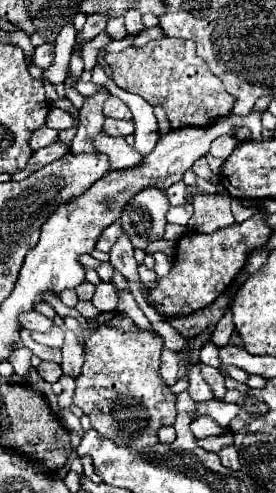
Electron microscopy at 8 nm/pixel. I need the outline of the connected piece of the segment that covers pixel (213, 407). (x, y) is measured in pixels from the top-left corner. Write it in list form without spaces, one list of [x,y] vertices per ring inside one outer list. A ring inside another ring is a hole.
[[[208,400],[208,402],[198,402],[196,404],[196,414],[198,416],[210,416],[214,418],[220,426],[228,426],[232,416],[238,414],[238,406],[236,404],[226,404],[222,400]]]

